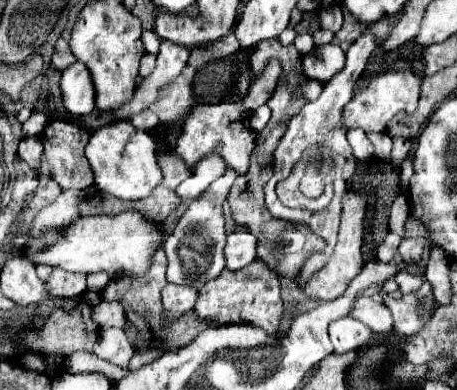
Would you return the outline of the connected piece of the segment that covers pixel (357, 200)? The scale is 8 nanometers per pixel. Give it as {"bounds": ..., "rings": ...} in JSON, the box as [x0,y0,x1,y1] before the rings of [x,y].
{"bounds":[301,192,365,302],"rings":[[[347,192],[343,200],[343,216],[341,216],[341,228],[339,228],[339,242],[327,262],[327,266],[317,272],[305,288],[301,288],[309,298],[315,302],[327,302],[339,298],[349,282],[361,272],[363,268],[363,258],[361,258],[361,242],[363,242],[363,218],[365,218],[365,198],[359,192]]]}

